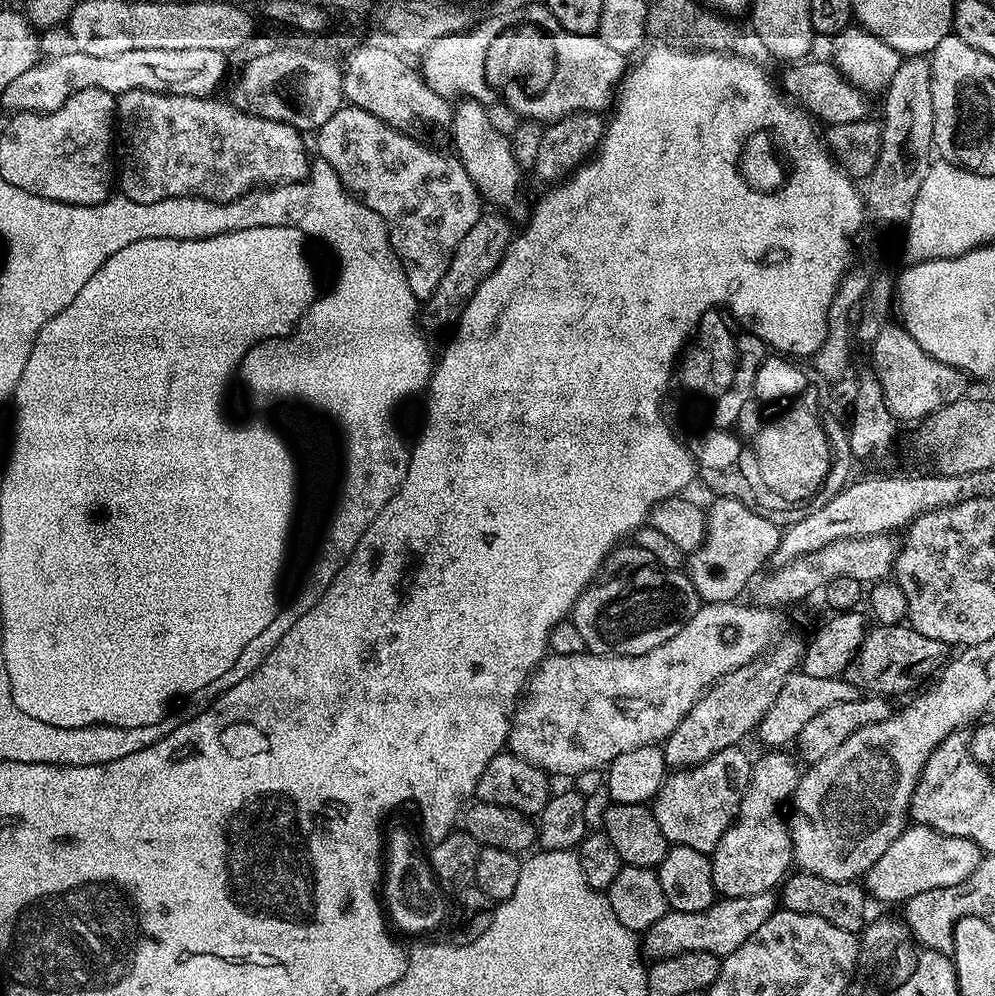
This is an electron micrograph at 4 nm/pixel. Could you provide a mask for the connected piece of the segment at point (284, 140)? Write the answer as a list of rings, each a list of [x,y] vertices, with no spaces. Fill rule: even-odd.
[[[127,92],[126,94],[122,94],[121,96],[116,97],[116,110],[114,113],[115,123],[118,125],[118,148],[124,151],[124,157],[119,157],[118,160],[118,188],[119,191],[126,197],[128,200],[133,200],[134,202],[162,202],[166,198],[178,198],[179,196],[197,196],[198,198],[202,198],[203,200],[213,200],[214,202],[218,202],[219,204],[225,204],[226,202],[230,202],[231,200],[237,200],[239,196],[244,196],[247,192],[253,191],[261,186],[275,186],[282,183],[290,183],[296,184],[300,180],[305,180],[310,171],[310,155],[308,156],[308,152],[304,149],[304,140],[305,137],[302,135],[300,131],[296,128],[292,128],[288,124],[283,124],[282,122],[274,122],[270,118],[266,118],[265,116],[251,116],[248,113],[244,113],[240,109],[236,109],[233,104],[229,104],[227,102],[221,102],[219,104],[219,99],[216,98],[205,98],[203,96],[167,96],[166,94],[158,94],[157,92]]]

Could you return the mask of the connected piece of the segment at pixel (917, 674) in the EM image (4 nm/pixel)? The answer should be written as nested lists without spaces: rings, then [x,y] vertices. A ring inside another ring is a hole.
[[[907,623],[881,624],[874,628],[873,632],[871,629],[865,635],[858,654],[847,670],[852,683],[865,693],[885,698],[900,696],[903,692],[915,693],[925,681],[939,673],[949,659],[949,645],[938,642],[938,638],[926,638],[926,634],[918,634],[918,630]]]

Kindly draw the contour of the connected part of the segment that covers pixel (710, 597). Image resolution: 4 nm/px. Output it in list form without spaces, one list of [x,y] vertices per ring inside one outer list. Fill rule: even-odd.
[[[731,494],[720,496],[712,505],[707,505],[706,534],[704,541],[694,551],[686,556],[687,583],[694,586],[694,590],[706,604],[731,604],[739,601],[744,592],[744,587],[752,580],[752,575],[765,563],[771,561],[778,547],[782,535],[782,528],[769,520],[767,515],[761,514],[755,507],[751,507],[743,499]]]

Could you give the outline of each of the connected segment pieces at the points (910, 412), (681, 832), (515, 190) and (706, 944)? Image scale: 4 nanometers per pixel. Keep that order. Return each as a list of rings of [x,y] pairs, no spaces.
[[[889,322],[878,332],[870,345],[872,351],[871,371],[880,384],[880,394],[884,405],[897,421],[923,421],[931,412],[942,405],[961,399],[969,381],[956,368],[938,362],[910,336],[906,329],[896,322]]]
[[[743,747],[718,750],[706,762],[673,771],[660,787],[650,807],[669,845],[690,846],[705,854],[716,851],[722,834],[740,815],[744,791],[752,782],[752,764]]]
[[[461,99],[452,113],[450,135],[456,139],[455,155],[459,156],[466,174],[476,183],[481,197],[492,203],[491,207],[505,213],[516,212],[520,208],[520,173],[522,167],[516,161],[512,140],[498,134],[490,126],[488,108],[476,100]]]
[[[775,891],[754,894],[746,898],[720,898],[701,912],[670,910],[658,922],[654,922],[654,926],[650,926],[642,933],[642,952],[652,962],[663,960],[666,956],[677,956],[683,952],[709,952],[723,958],[738,950],[738,946],[742,946],[742,942],[746,942],[746,938],[750,938],[750,934],[754,934],[754,930],[758,930],[758,926],[762,926],[762,922],[766,922],[766,918],[773,916],[776,911],[778,911],[778,896]]]

